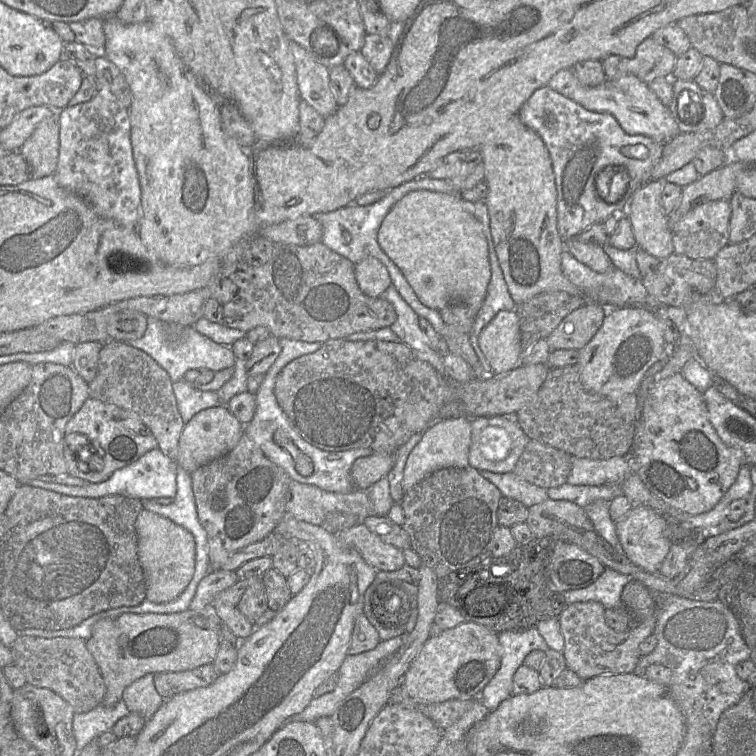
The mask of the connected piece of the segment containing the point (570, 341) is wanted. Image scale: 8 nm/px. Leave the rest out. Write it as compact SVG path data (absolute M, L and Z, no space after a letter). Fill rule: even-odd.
M596 302L575 309L546 338L551 351L582 349L600 329L605 316L603 306Z

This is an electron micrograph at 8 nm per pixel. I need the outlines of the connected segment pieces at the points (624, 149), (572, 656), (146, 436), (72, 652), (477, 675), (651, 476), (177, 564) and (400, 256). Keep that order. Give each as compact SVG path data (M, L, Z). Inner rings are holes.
M548 85L533 92L518 116L542 138L549 151L557 190L557 228L563 242L611 215L626 213L633 195L650 181L650 173L660 160L665 143L645 135L630 135L611 114L587 110ZM610 165L623 167L630 177L626 193L615 203L605 202L595 187L597 174Z
M577 602L567 605L558 618L564 638L562 654L566 668L575 672L583 680L598 675L635 671L642 657L639 646L654 632L656 626L654 615L633 625L625 632L617 632L607 625L604 612L605 608L598 602Z
M90 396L65 426L65 434L72 433L84 435L88 444L76 452L75 459L68 456L66 474L91 483L105 481L116 470L136 462L145 453L158 448L157 440L134 412Z
M18 636L11 650L13 663L24 674L27 684L52 690L65 700L75 713L86 713L102 704L106 687L85 640Z
M466 621L432 634L405 672L401 684L409 696L420 703L475 700L500 667L498 634L482 625Z
M681 372L672 374L664 379L655 379L654 385L650 389L648 396L643 402L641 400L640 414L635 428L631 452L629 453L628 457L631 472L640 477L644 486L651 494L663 500L671 507L682 510L691 515L701 514L711 510L735 482L739 469L742 465L744 465L743 454L736 449L726 446L709 421L708 412L702 393L700 393L692 384L689 383L683 377Z
M144 509L138 514L135 528L138 560L146 577L146 599L158 604L175 600L194 575L196 545L193 535L171 520Z
M415 190L403 196L387 213L378 233L377 242L386 255L401 270L419 300L440 311L454 301L464 303L472 315L477 315L486 296L491 278L488 244L481 223L462 206L459 194L430 190Z

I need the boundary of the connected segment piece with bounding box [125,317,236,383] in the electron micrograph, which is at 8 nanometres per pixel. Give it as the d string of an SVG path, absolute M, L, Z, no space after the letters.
M147 317L147 329L141 338L125 343L149 355L167 372L173 383L183 380L189 370L210 370L216 373L234 367L236 361L231 346L215 343L198 333L193 326L164 322L152 317Z

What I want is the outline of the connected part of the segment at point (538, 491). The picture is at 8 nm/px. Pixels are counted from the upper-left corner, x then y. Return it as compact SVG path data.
M488 470L479 472L494 484L503 496L515 499L527 508L549 499L547 489L521 479L514 472L495 473Z

